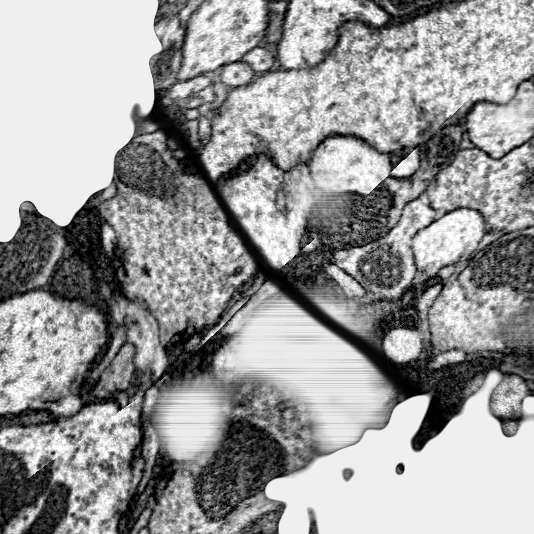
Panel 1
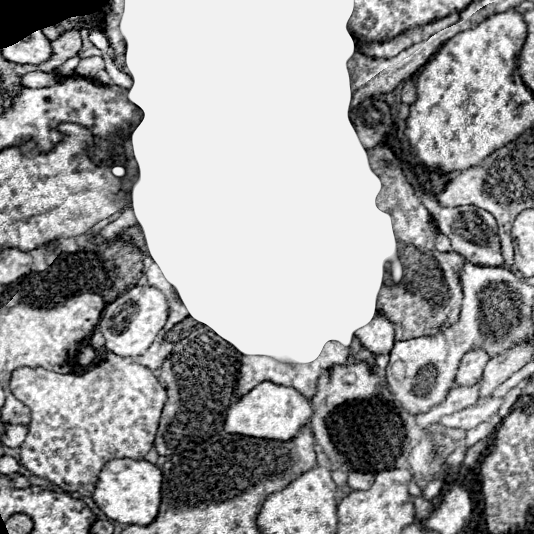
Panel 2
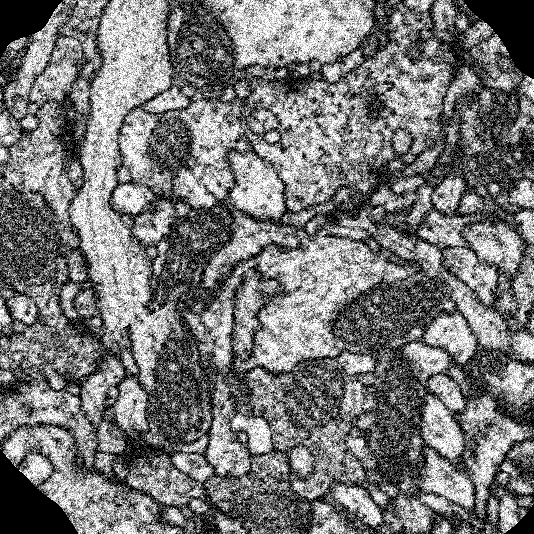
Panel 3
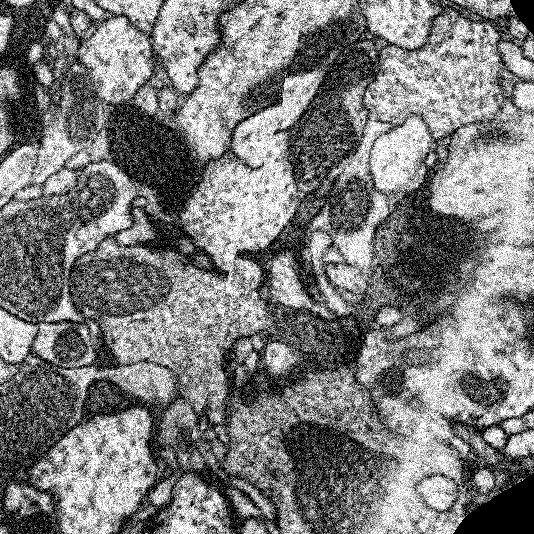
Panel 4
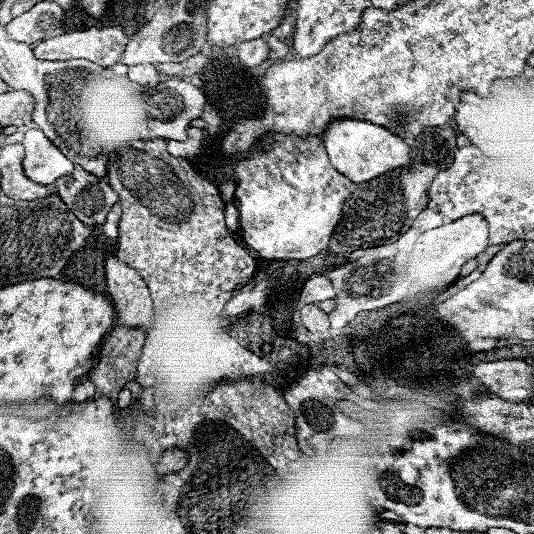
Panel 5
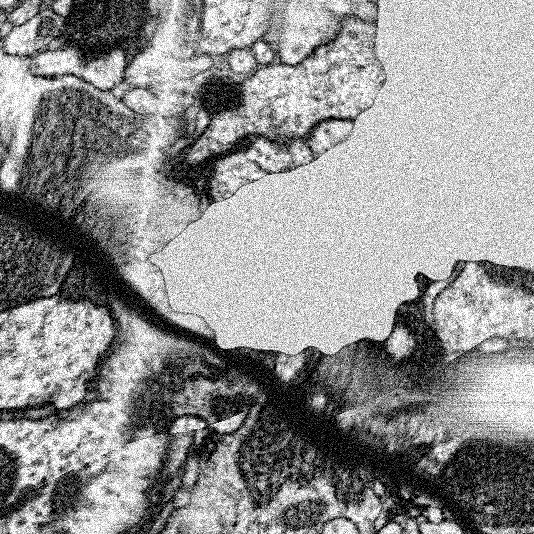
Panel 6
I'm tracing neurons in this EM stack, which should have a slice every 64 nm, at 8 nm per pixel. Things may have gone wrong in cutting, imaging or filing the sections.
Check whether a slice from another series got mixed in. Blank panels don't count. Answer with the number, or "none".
3

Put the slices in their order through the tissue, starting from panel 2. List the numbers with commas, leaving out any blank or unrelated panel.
2, 4, 5, 6, 1

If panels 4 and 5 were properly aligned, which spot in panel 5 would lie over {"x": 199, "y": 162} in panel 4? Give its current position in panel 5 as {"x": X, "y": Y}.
{"x": 281, "y": 121}

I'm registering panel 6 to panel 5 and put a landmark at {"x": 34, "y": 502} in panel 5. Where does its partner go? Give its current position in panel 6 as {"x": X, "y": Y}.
{"x": 71, "y": 480}

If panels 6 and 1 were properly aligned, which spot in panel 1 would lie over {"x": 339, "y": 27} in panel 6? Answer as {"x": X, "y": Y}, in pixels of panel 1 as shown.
{"x": 348, "y": 29}

